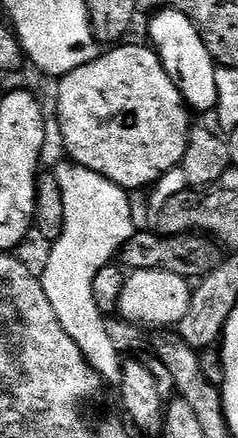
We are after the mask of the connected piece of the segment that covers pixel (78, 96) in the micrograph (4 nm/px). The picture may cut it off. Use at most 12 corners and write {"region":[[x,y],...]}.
{"region":[[154,48],[58,81],[74,163],[134,190],[182,165],[193,116]]}

